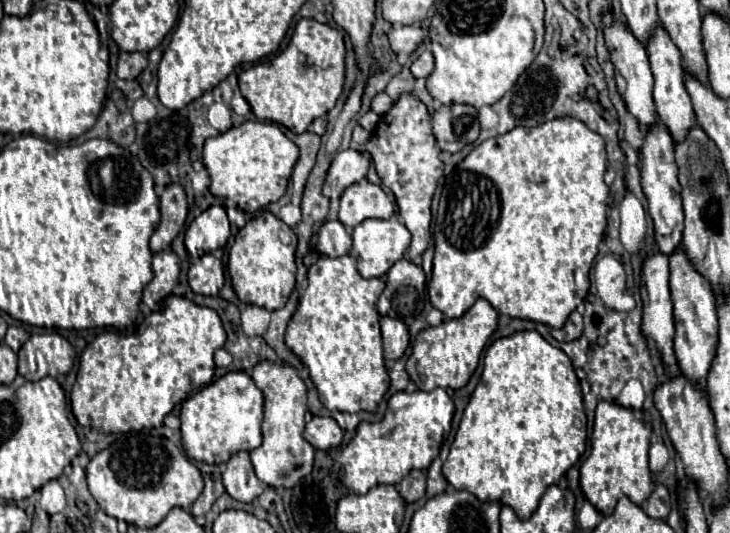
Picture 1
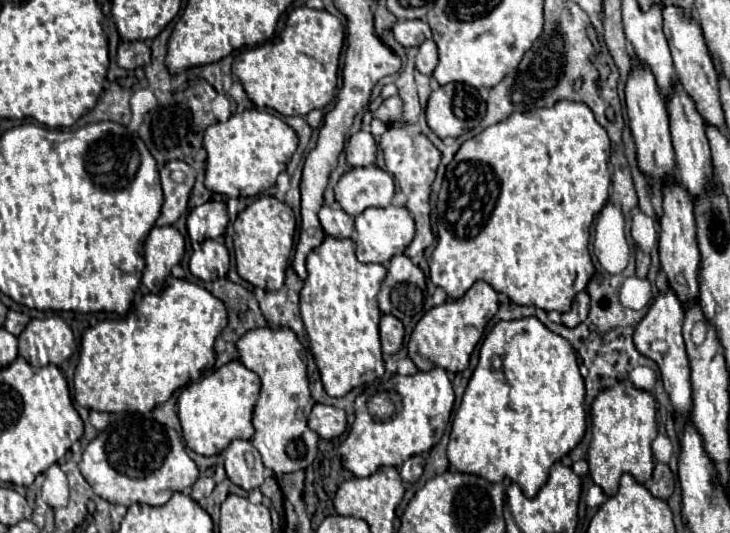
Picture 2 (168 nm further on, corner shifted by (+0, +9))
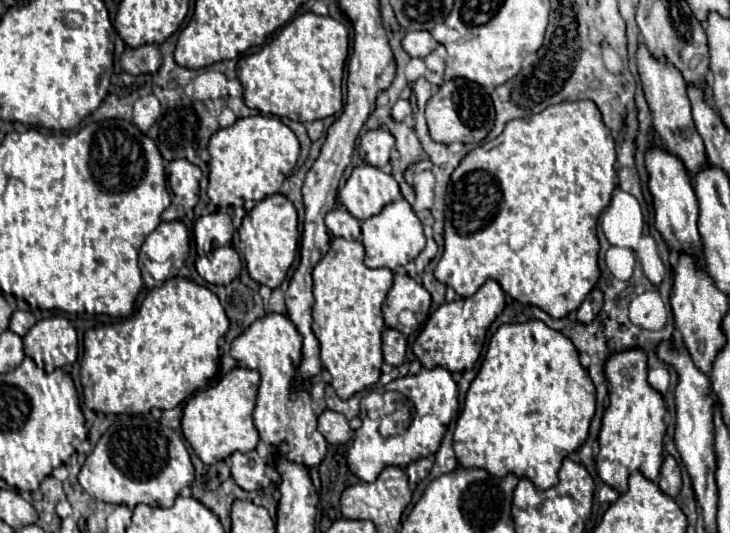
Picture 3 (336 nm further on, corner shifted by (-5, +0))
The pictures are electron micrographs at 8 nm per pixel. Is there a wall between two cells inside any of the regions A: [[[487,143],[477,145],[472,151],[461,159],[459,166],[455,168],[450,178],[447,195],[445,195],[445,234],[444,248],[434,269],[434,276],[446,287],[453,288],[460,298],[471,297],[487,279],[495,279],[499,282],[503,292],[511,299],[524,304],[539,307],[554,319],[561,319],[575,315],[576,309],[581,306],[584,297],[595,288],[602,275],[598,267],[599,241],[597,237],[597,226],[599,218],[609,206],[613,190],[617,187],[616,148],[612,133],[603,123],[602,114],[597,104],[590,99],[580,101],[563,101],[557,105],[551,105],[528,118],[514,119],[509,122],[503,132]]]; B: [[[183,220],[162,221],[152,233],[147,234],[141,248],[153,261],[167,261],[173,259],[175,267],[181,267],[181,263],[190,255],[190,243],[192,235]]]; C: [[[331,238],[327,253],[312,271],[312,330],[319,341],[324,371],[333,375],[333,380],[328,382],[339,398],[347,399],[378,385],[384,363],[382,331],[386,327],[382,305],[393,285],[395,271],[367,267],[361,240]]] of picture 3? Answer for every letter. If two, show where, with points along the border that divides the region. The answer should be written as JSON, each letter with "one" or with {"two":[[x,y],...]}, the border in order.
{"A":"one","B":"one","C":"one"}

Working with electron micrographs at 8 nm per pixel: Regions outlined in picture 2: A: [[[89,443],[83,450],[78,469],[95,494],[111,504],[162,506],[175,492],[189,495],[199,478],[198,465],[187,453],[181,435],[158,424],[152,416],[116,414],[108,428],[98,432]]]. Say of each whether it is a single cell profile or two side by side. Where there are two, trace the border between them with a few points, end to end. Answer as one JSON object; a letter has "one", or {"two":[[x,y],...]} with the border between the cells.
{"A":"one"}

